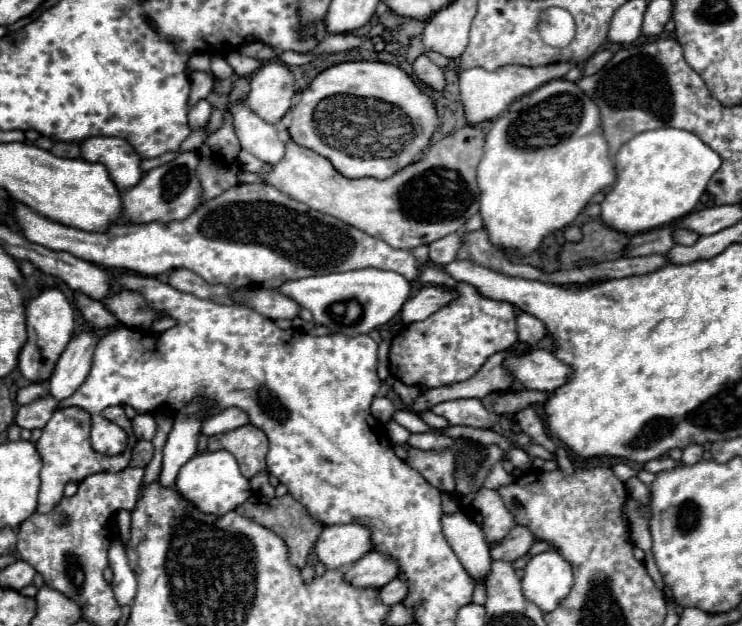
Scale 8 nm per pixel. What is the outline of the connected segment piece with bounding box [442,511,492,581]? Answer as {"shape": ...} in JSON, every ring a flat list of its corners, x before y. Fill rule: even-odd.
{"shape":[[456,511,450,515,442,515,442,533,466,571,476,581,486,579,492,557,488,545,484,543,484,533,480,531,480,527,462,511]]}

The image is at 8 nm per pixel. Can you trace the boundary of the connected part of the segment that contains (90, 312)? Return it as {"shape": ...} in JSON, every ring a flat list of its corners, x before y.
{"shape":[[76,293,76,305,82,311,86,323,94,329,112,329,112,327,120,325,120,321,110,311,106,311,106,307,102,303,96,303,94,299,88,299,82,293]]}

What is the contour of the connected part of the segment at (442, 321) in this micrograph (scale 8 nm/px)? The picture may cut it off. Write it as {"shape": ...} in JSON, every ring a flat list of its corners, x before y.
{"shape":[[462,283,462,293,424,321,406,325,392,337,388,365,390,373,404,385,424,385,428,389,466,381,498,351,510,349,518,341,516,313,510,303,476,295,474,287]]}

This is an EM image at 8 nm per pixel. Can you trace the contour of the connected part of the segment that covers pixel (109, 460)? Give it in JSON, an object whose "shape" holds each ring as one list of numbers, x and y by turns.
{"shape":[[66,407,60,409,52,415,52,419,46,423,46,427,42,429,42,437,36,441,36,449,42,455,42,487,40,487,40,495,38,495,38,509,36,511,52,511,52,507,62,499,64,495,64,485,68,481,78,481,84,479,84,475,92,475,92,473,100,473,100,471,122,471,124,467,128,467,130,463,130,453,132,447,136,445,136,437,132,433,132,425,130,419,124,415,122,407,106,407,102,411,102,417,116,423,118,427,122,427,128,435,128,445,120,455,104,455,92,449,90,445,90,413,80,409,80,407]]}

